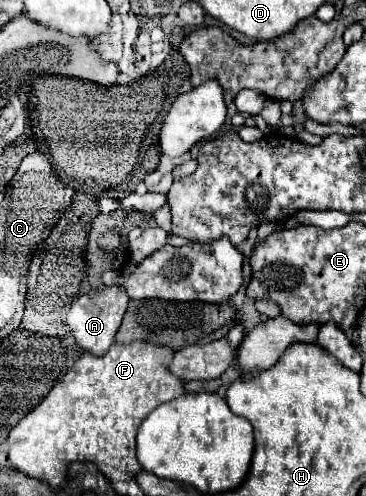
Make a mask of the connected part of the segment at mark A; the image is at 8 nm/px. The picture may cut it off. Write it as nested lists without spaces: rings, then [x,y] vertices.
[[[99,287],[95,291],[83,293],[69,309],[69,313],[75,315],[67,315],[67,325],[77,345],[83,347],[85,351],[91,351],[93,355],[103,355],[115,341],[115,333],[123,321],[127,305],[129,305],[129,295],[125,293],[123,287]]]

